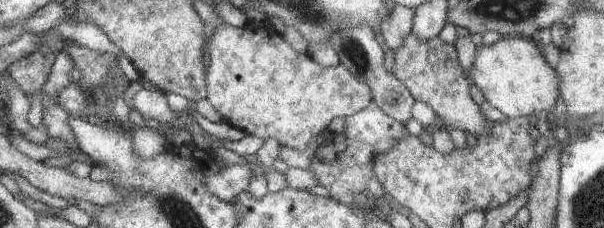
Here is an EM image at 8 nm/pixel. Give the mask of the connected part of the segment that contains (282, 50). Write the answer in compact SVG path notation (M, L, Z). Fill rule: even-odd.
M248 20L242 28L236 28L229 24L219 26L218 28L210 28L207 42L208 65L206 71L206 98L209 99L209 103L212 103L225 123L237 127L237 129L241 129L241 131L245 131L248 137L259 139L260 141L271 138L278 141L281 146L285 145L291 149L303 151L317 135L327 132L327 126L333 119L337 119L337 117L349 117L365 109L372 102L371 90L367 84L364 84L362 79L357 79L354 75L351 75L351 72L341 63L337 66L326 68L313 60L313 58L309 56L309 53L302 54L297 52L291 44L285 40L283 35L274 31L271 21L251 22L251 20Z

